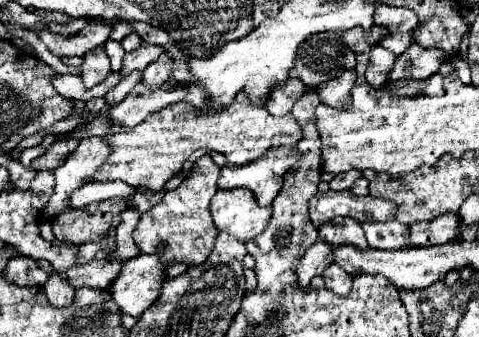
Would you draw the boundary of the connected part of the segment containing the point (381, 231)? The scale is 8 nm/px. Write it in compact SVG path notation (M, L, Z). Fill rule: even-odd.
M365 221L361 223L365 237L369 241L371 247L375 249L401 249L401 247L409 247L407 235L409 235L409 227L399 223L399 221L385 221L385 223L371 223Z

